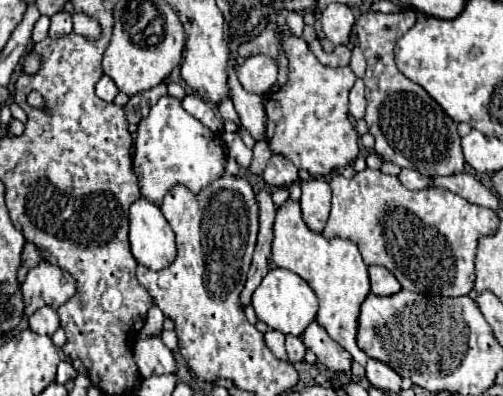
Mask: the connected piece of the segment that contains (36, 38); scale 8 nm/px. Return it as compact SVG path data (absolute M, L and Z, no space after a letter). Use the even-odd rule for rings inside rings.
M41 16L32 31L32 39L34 43L38 43L48 36L49 26L50 18L47 16Z

